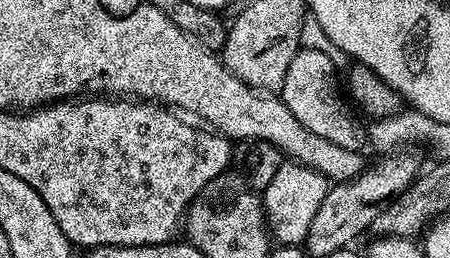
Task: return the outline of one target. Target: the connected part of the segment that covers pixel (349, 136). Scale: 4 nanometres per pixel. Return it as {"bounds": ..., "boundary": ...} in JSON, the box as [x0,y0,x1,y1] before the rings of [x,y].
{"bounds":[280,48,367,151],"boundary":[[[304,48],[298,50],[296,59],[292,59],[292,64],[288,66],[288,75],[284,75],[280,96],[282,102],[288,107],[288,111],[292,111],[292,115],[296,115],[296,119],[300,119],[300,123],[304,123],[308,131],[329,139],[331,143],[336,143],[340,147],[359,151],[367,148],[367,126],[365,124],[362,126],[354,118],[355,110],[348,104],[340,88],[339,70],[320,51]]]}

